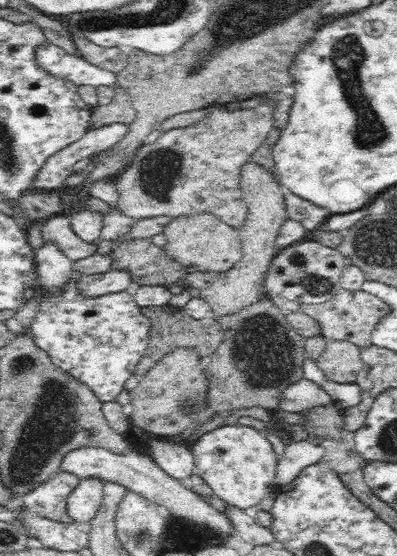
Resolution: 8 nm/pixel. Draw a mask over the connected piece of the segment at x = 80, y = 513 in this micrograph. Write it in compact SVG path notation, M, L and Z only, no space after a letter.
M90 475L79 479L76 487L69 491L66 509L74 523L88 522L94 517L102 501L103 484L101 477Z

